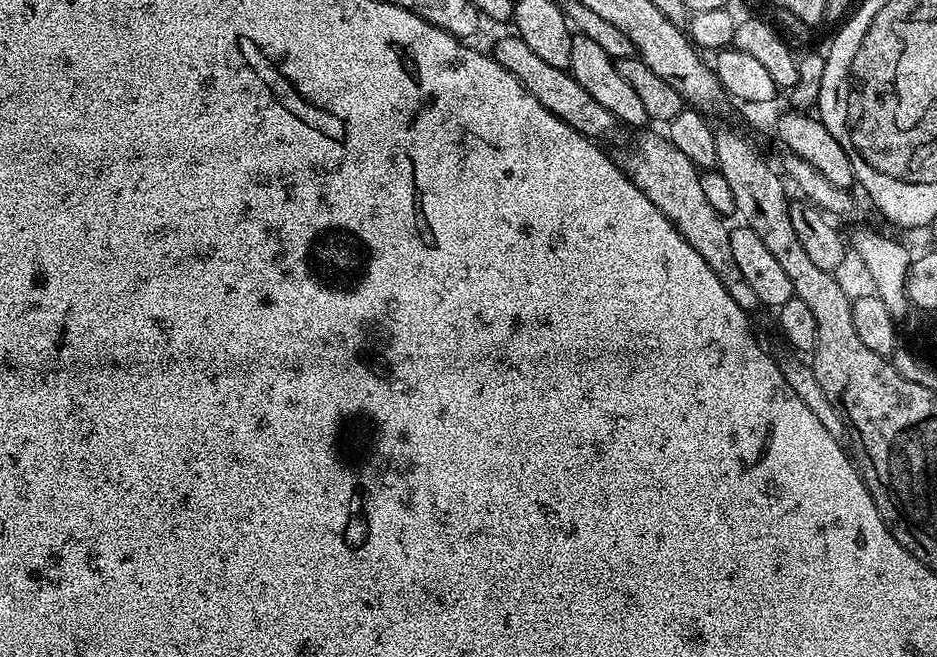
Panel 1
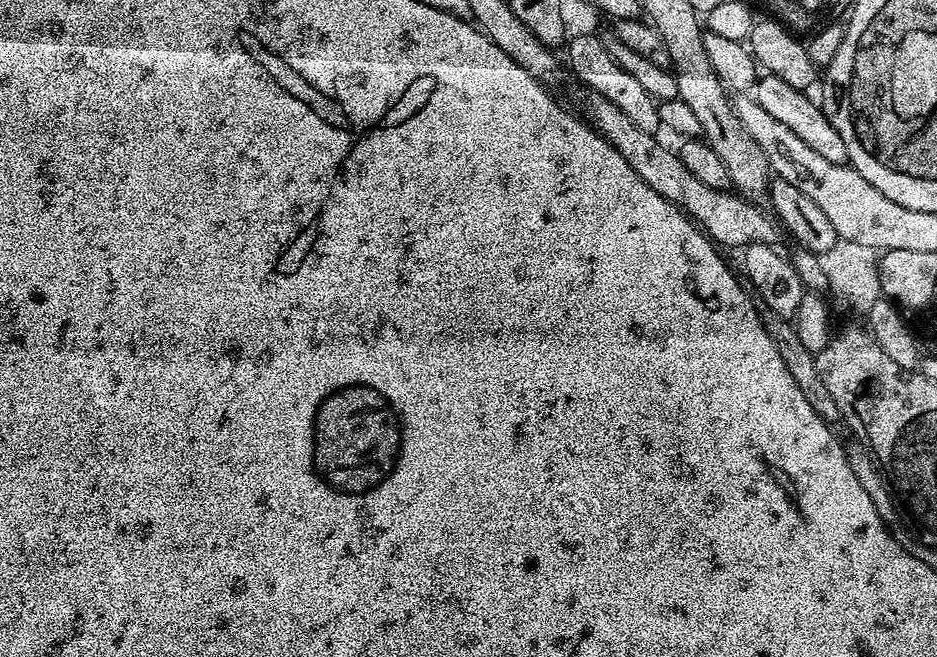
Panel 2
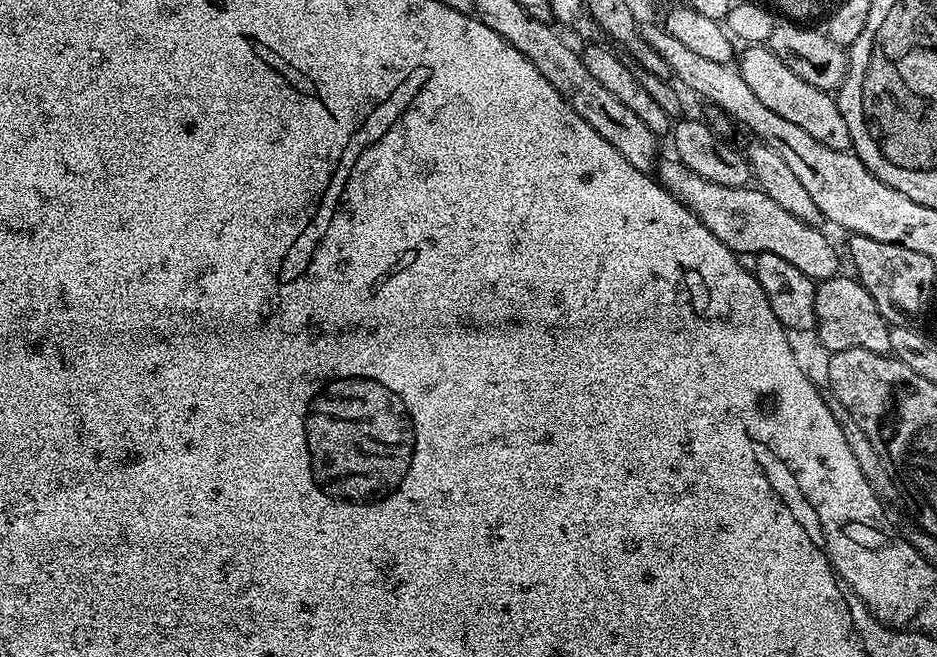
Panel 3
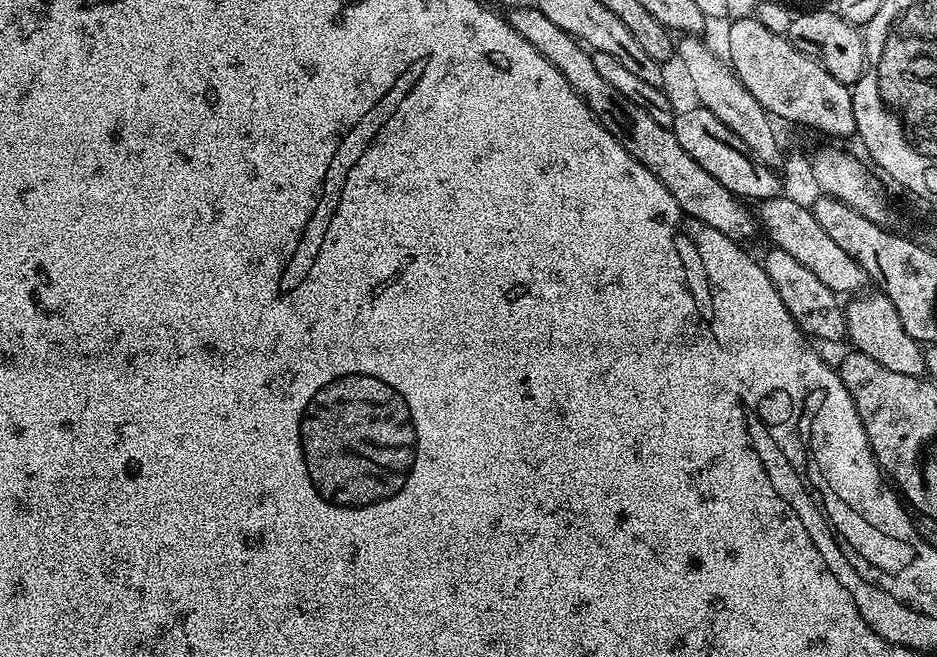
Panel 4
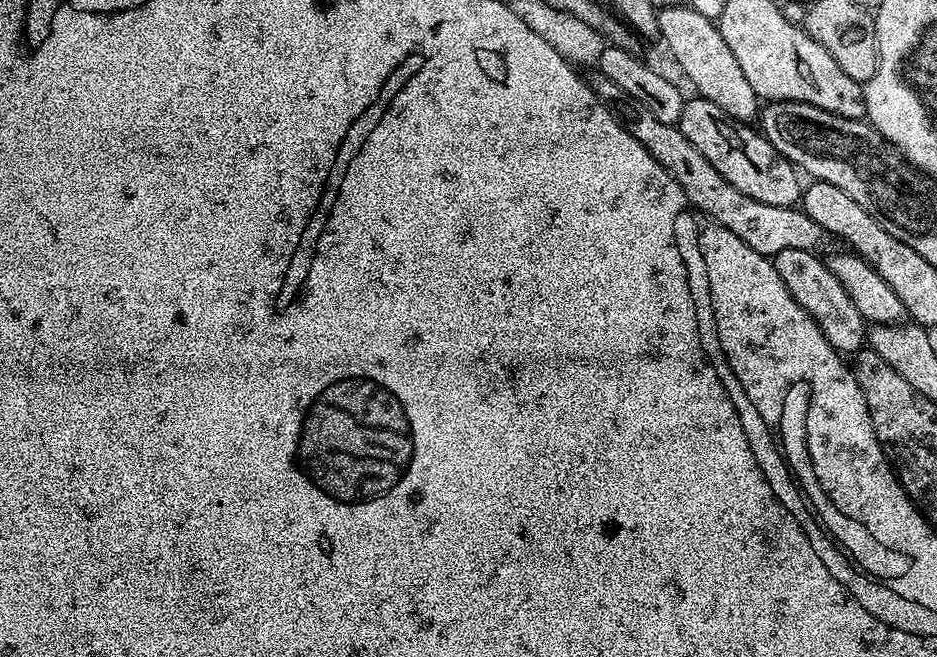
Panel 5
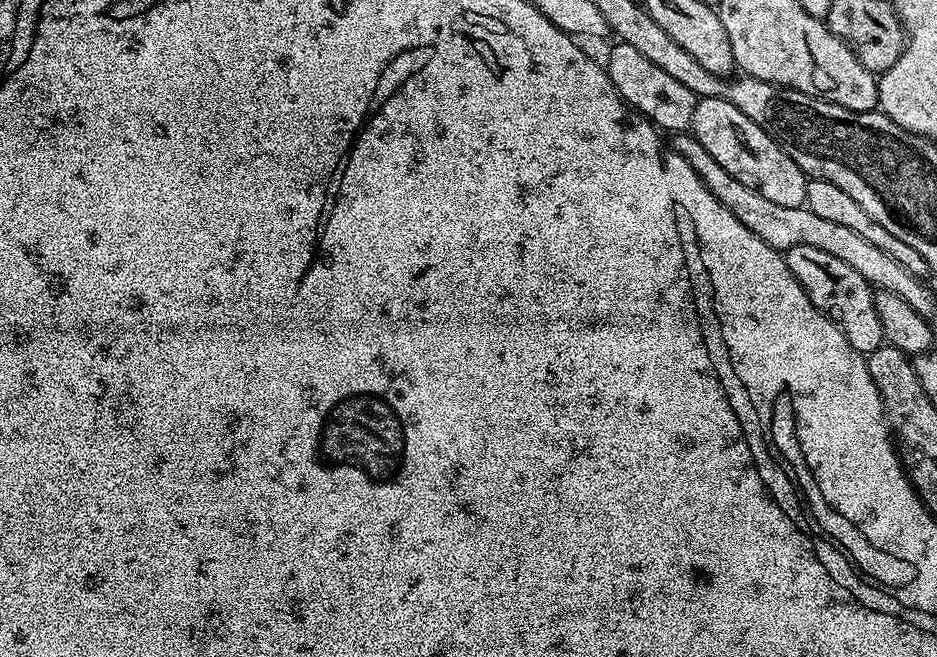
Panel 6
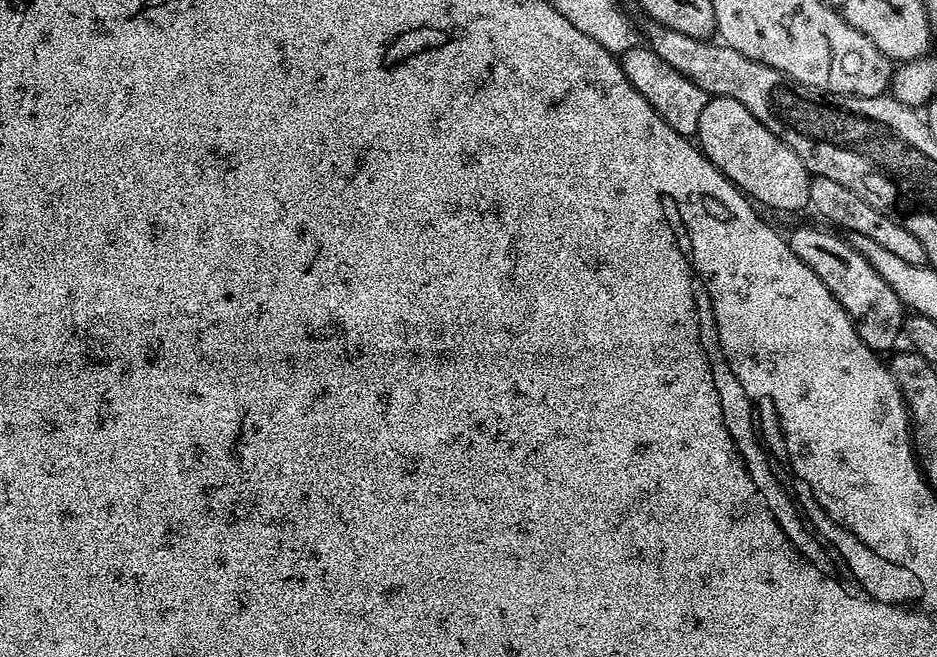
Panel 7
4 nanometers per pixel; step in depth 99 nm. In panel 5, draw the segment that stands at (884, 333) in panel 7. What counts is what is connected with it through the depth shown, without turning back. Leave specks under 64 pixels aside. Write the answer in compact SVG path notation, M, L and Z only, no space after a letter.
M787 248L782 250L782 254L771 257L771 261L778 270L778 278L782 278L786 290L790 290L794 302L798 302L809 318L819 324L832 349L841 354L855 354L865 347L866 321L829 265L824 260L820 261L820 258L815 252Z

